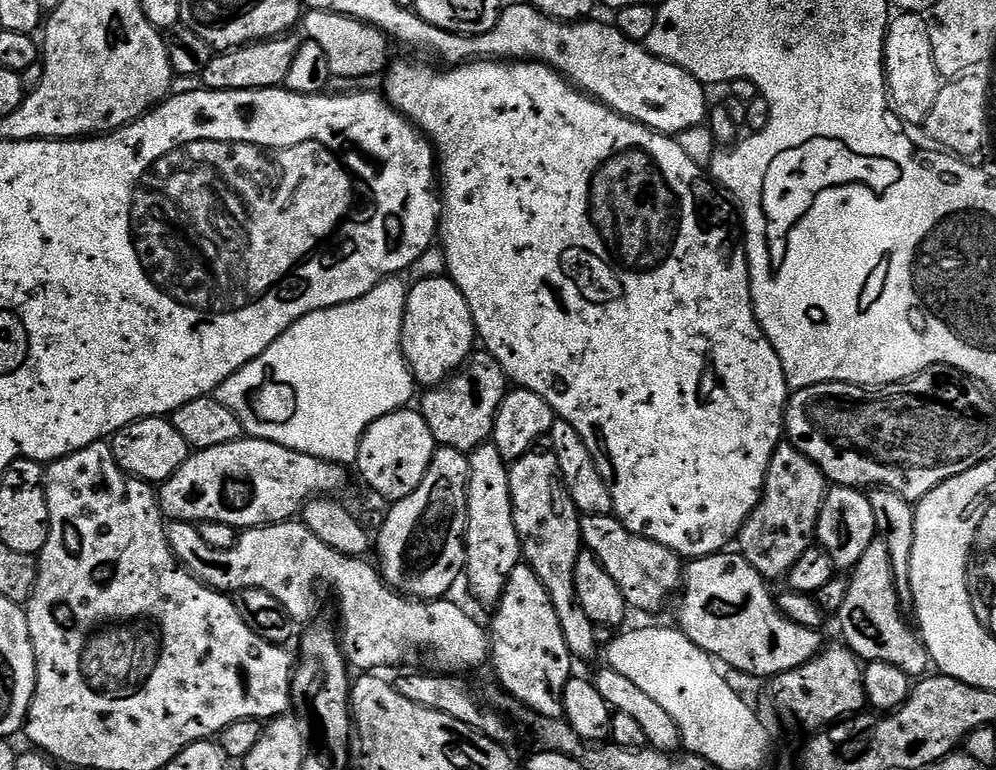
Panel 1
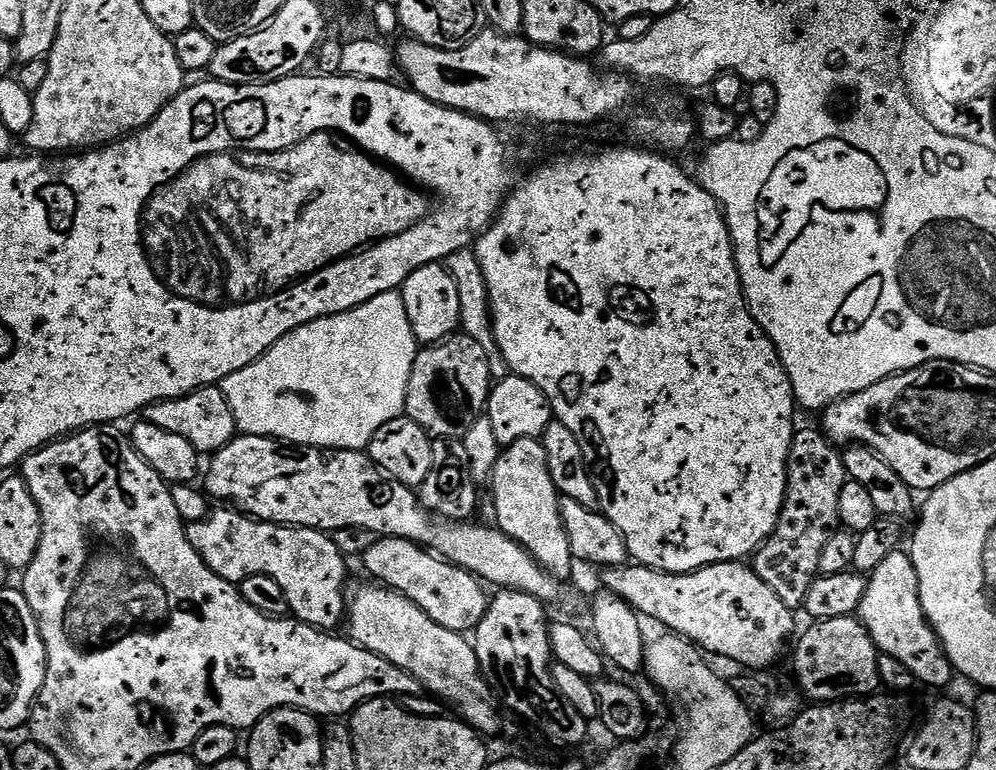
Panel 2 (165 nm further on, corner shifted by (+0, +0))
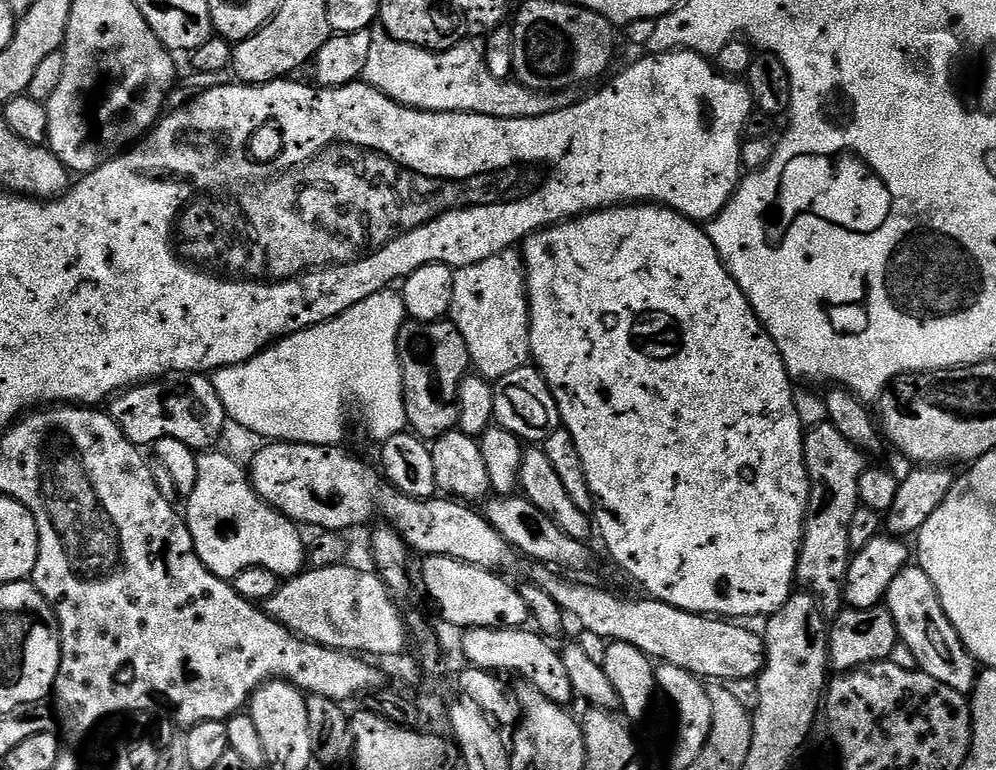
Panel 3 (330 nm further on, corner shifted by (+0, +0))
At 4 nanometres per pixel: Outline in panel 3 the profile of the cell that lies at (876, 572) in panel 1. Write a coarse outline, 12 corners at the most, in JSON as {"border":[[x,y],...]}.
{"border":[[902,569],[886,606],[917,669],[971,693],[978,665],[930,574]]}

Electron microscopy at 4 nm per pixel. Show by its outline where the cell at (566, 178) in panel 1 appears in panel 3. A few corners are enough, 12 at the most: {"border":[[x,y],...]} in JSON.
{"border":[[697,221],[522,244],[531,359],[612,560],[767,618],[793,377]]}

